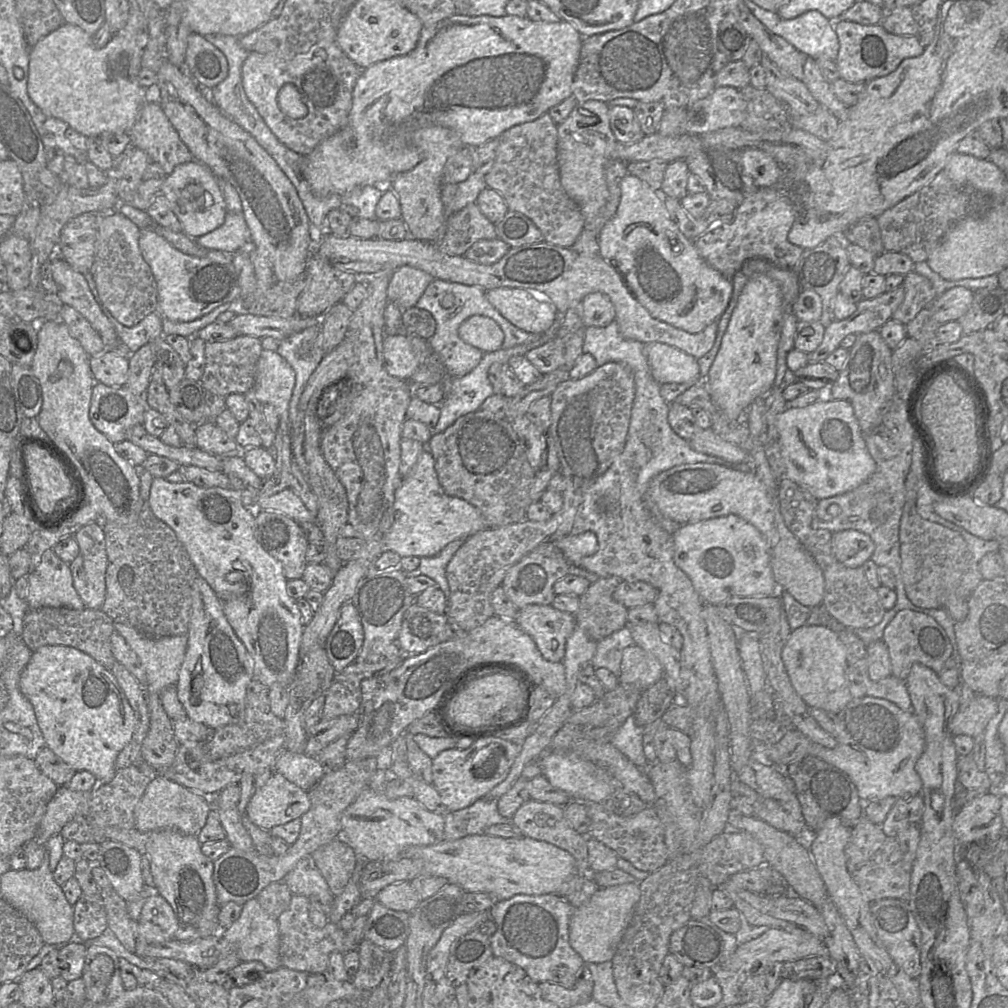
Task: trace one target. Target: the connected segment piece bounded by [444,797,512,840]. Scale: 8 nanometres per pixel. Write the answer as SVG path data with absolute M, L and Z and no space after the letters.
M482 797L472 805L445 815L444 837L457 840L468 835L483 835L495 824L512 821L498 812L498 800Z

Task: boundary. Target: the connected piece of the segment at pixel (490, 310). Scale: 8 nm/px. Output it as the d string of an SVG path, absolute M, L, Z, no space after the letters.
M435 278L425 289L423 295L413 306L428 311L436 322L433 336L427 340L430 349L442 361L446 373L451 377L462 377L471 372L483 358L484 353L478 348L465 343L458 334L460 325L472 316L486 316L493 319L504 333L502 347L508 349L523 343L539 339L540 335L523 331L506 318L488 301L486 290L478 286L467 286L459 282L444 281Z

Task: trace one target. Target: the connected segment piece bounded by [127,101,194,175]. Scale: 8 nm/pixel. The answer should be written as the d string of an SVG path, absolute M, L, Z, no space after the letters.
M146 101L127 134L130 144L147 153L151 162L158 164L165 175L177 165L194 160L159 104Z

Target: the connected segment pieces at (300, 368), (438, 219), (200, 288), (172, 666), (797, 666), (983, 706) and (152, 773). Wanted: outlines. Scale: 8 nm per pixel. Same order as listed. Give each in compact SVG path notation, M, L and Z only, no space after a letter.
M319 324L308 327L282 339L275 350L293 367L295 385L291 399L296 399L296 404L299 404L309 377L325 355L322 349L316 346L315 340L319 331Z
M431 126L416 131L413 134L413 144L421 150L422 160L411 170L396 175L388 190L393 190L398 196L401 219L410 237L434 243L446 230L446 210L441 200L442 171L448 160L466 146L455 130L443 126Z
M153 229L142 230L139 248L156 281L156 312L161 318L190 322L240 297L238 277L233 267L233 256L230 254L209 250L203 257L190 256L174 248Z
M113 622L113 627L115 632L125 639L129 647L139 657L147 676L147 686L145 687L147 692L160 694L166 687L176 684L178 672L185 657L187 635L152 639L123 623Z
M804 625L790 634L782 660L798 696L809 706L840 713L853 700L849 691L846 647L836 631L818 625Z
M975 693L969 704L958 711L949 723L952 736L968 735L972 738L983 733L991 718L998 711L998 701L995 697L988 697Z
M278 735L248 750L212 761L207 758L206 753L206 746L209 740L210 738L206 741L179 744L172 764L163 771L156 771L142 759L135 761L131 765L138 767L139 771L149 776L151 780L157 776L163 776L192 791L212 796L219 793L228 785L238 784L246 774L257 775L264 772L273 772L278 757L285 750L284 736Z

